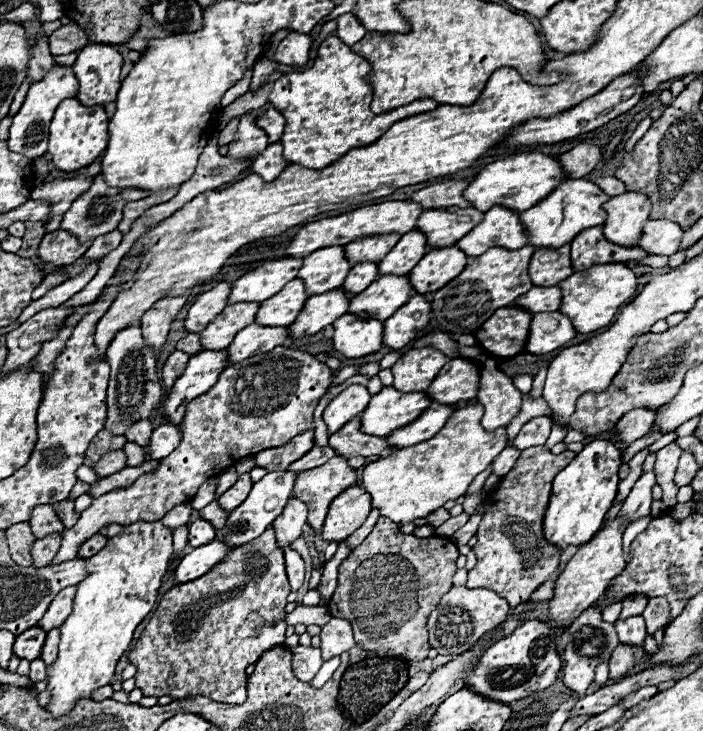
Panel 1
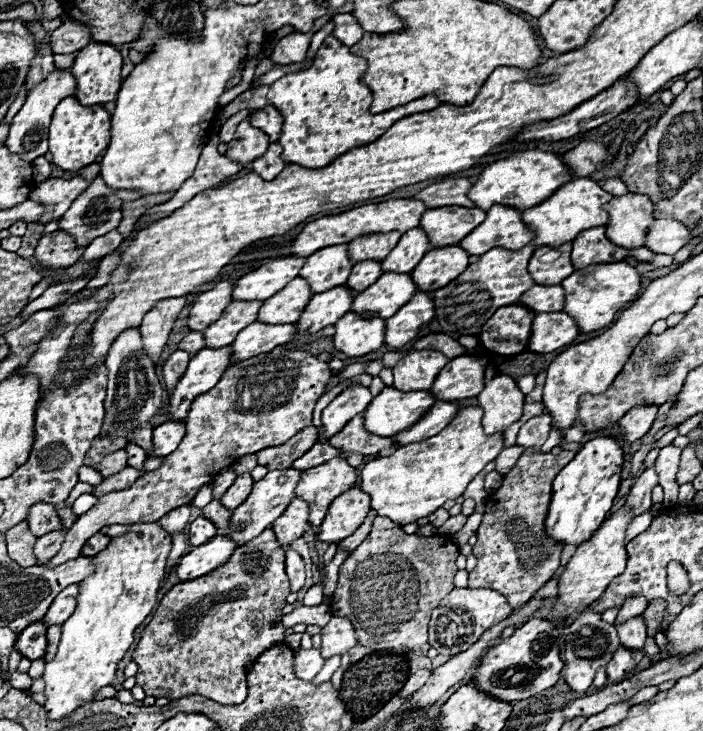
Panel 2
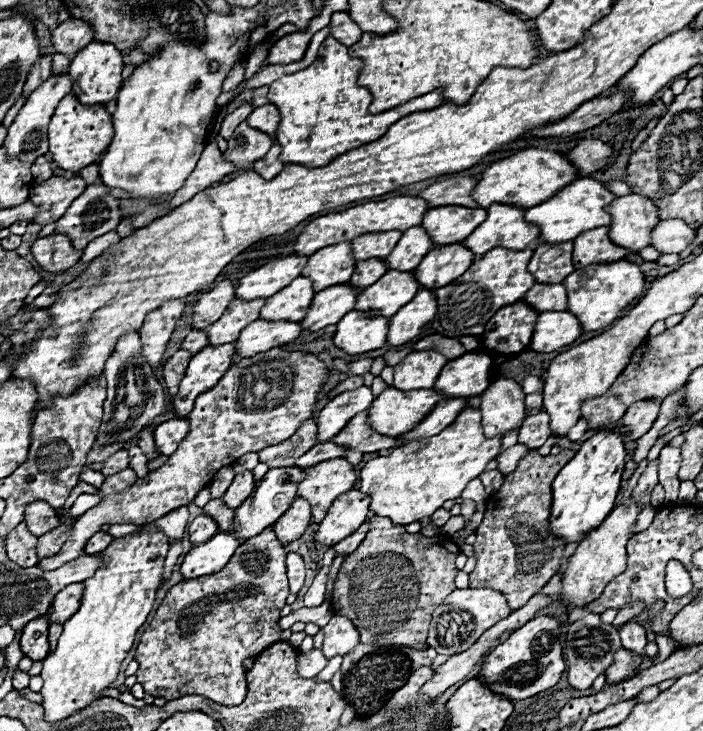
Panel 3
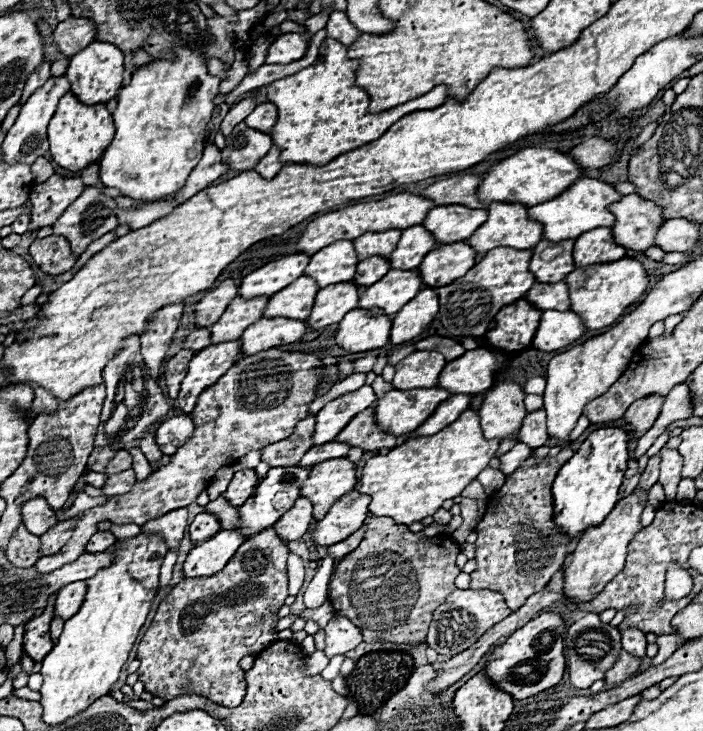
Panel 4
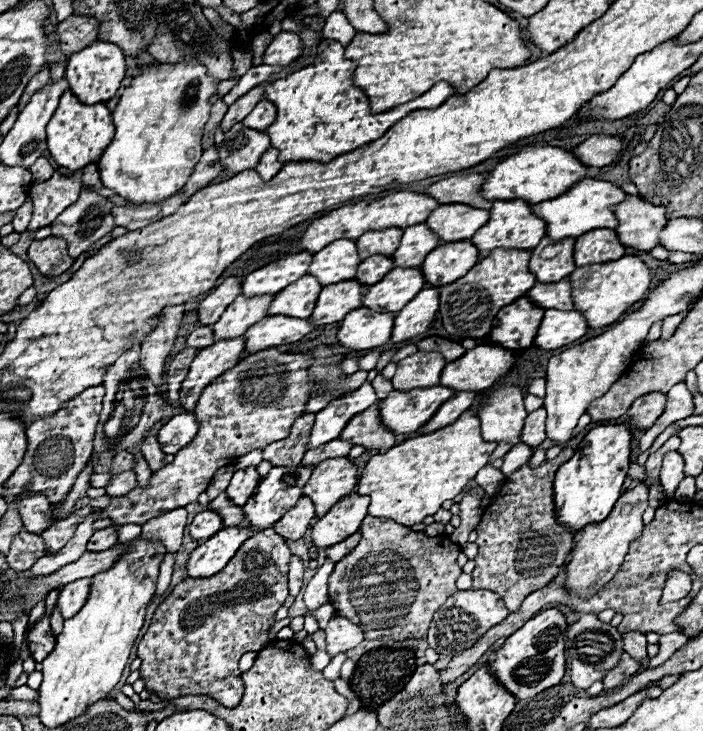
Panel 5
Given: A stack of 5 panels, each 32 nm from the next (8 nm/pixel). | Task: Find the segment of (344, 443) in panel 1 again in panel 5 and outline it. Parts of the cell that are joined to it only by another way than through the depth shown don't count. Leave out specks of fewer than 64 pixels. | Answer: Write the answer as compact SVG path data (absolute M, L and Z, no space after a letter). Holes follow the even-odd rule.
M376 402L368 410L356 414L348 422L348 426L340 434L340 440L350 440L350 442L370 448L370 450L372 448L388 450L398 442L398 436L382 424L380 412L378 412L378 402Z

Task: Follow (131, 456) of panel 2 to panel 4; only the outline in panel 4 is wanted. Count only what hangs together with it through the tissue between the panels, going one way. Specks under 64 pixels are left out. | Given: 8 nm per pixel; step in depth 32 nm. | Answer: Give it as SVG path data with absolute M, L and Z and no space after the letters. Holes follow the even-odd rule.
M130 448L128 452L130 452L132 458L134 458L134 466L132 466L132 470L134 470L136 476L138 476L138 482L144 482L144 480L152 474L152 468L150 468L148 460L144 458L144 454L142 454L138 448Z

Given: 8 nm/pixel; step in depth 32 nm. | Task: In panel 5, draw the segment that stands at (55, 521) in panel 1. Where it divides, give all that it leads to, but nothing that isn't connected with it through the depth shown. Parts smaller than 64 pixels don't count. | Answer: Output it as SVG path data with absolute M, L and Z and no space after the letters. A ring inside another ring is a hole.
M20 494L20 496L16 496L14 502L18 506L24 528L28 532L42 534L42 530L52 524L52 520L50 520L50 502L44 494L30 494L30 496Z

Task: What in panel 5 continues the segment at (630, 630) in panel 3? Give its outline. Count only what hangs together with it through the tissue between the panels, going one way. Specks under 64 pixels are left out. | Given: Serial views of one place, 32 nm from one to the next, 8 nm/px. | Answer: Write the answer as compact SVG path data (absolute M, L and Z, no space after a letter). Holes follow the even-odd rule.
M626 632L624 634L624 650L638 662L642 662L644 658L648 658L646 654L646 636L640 634L640 632Z

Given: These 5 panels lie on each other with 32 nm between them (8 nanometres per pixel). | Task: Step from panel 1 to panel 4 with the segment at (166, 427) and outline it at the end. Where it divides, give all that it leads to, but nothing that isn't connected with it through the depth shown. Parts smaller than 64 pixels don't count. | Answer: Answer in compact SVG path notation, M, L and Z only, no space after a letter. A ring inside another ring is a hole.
M180 414L166 420L158 432L156 442L164 454L174 454L184 442L188 442L194 434L194 420L190 414Z

